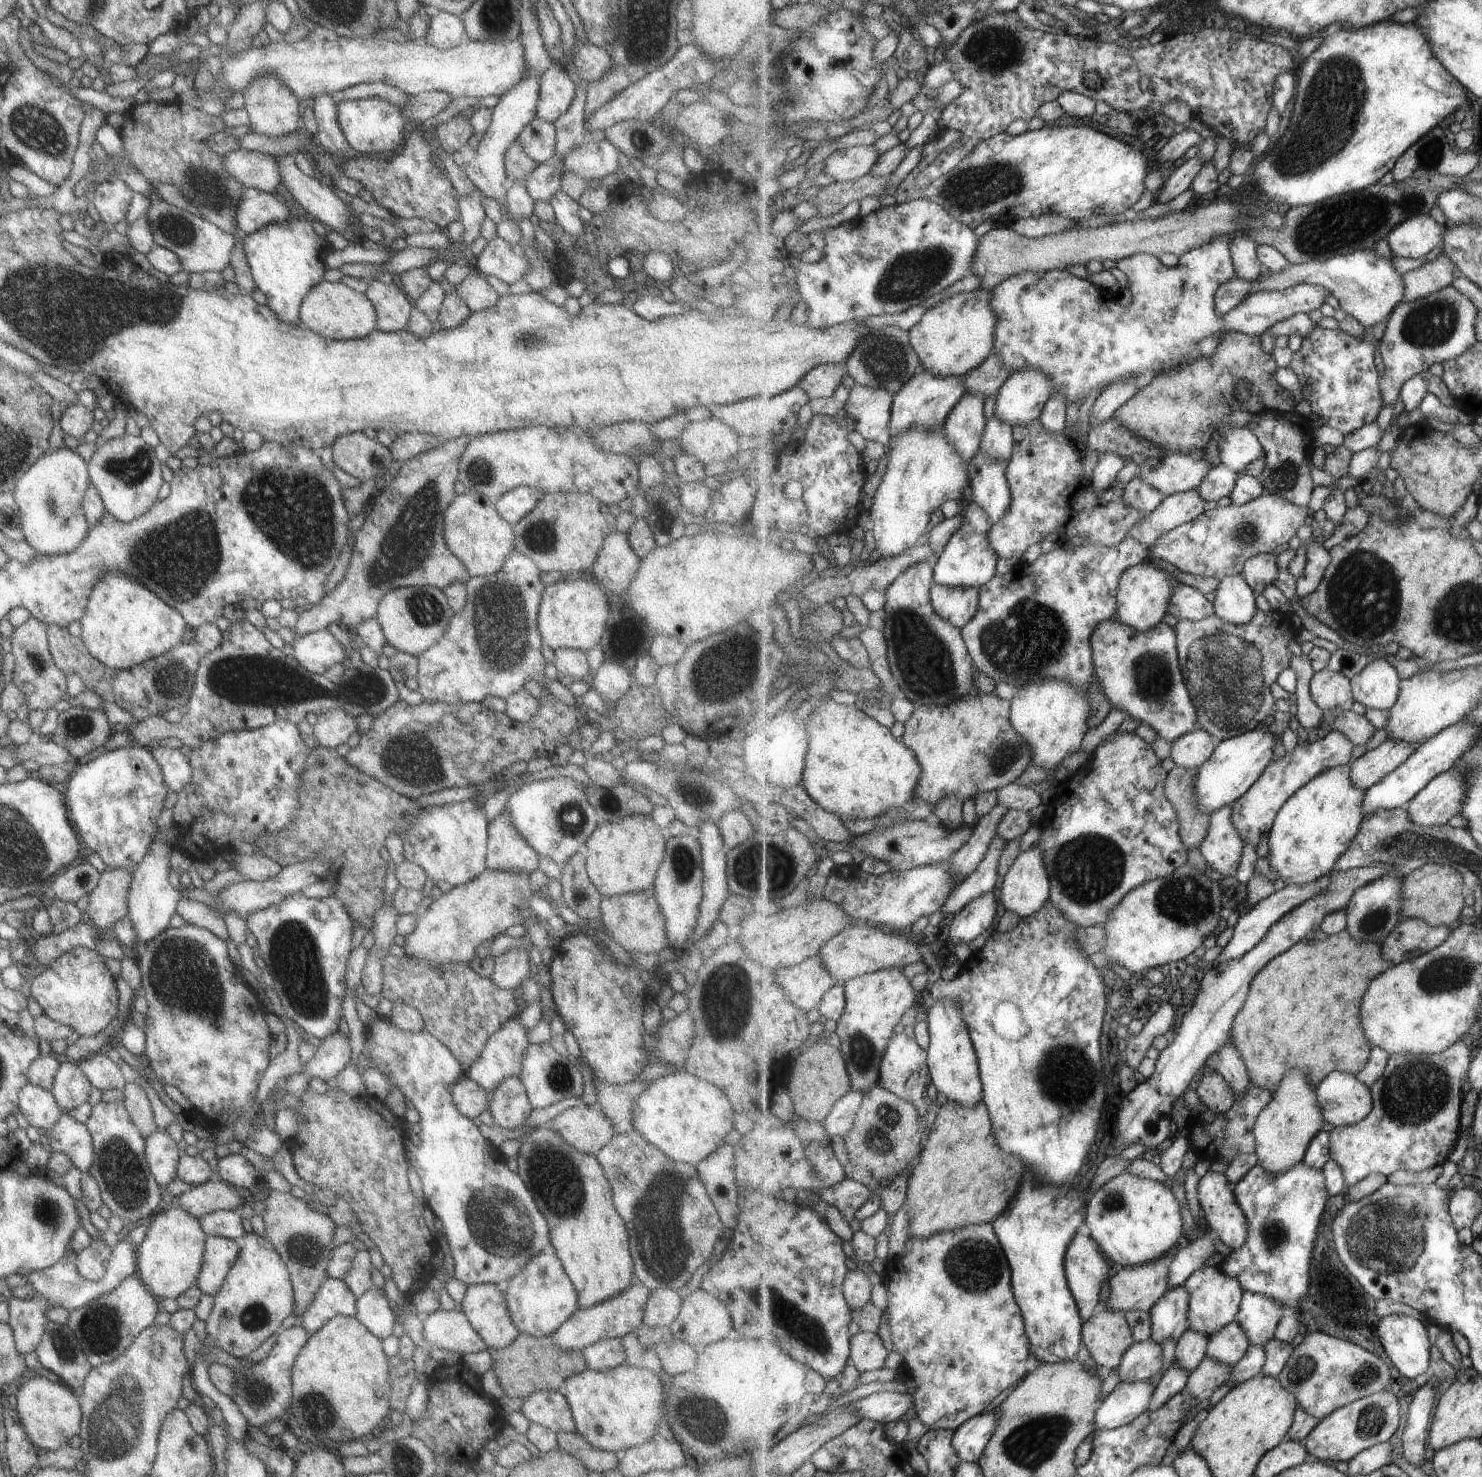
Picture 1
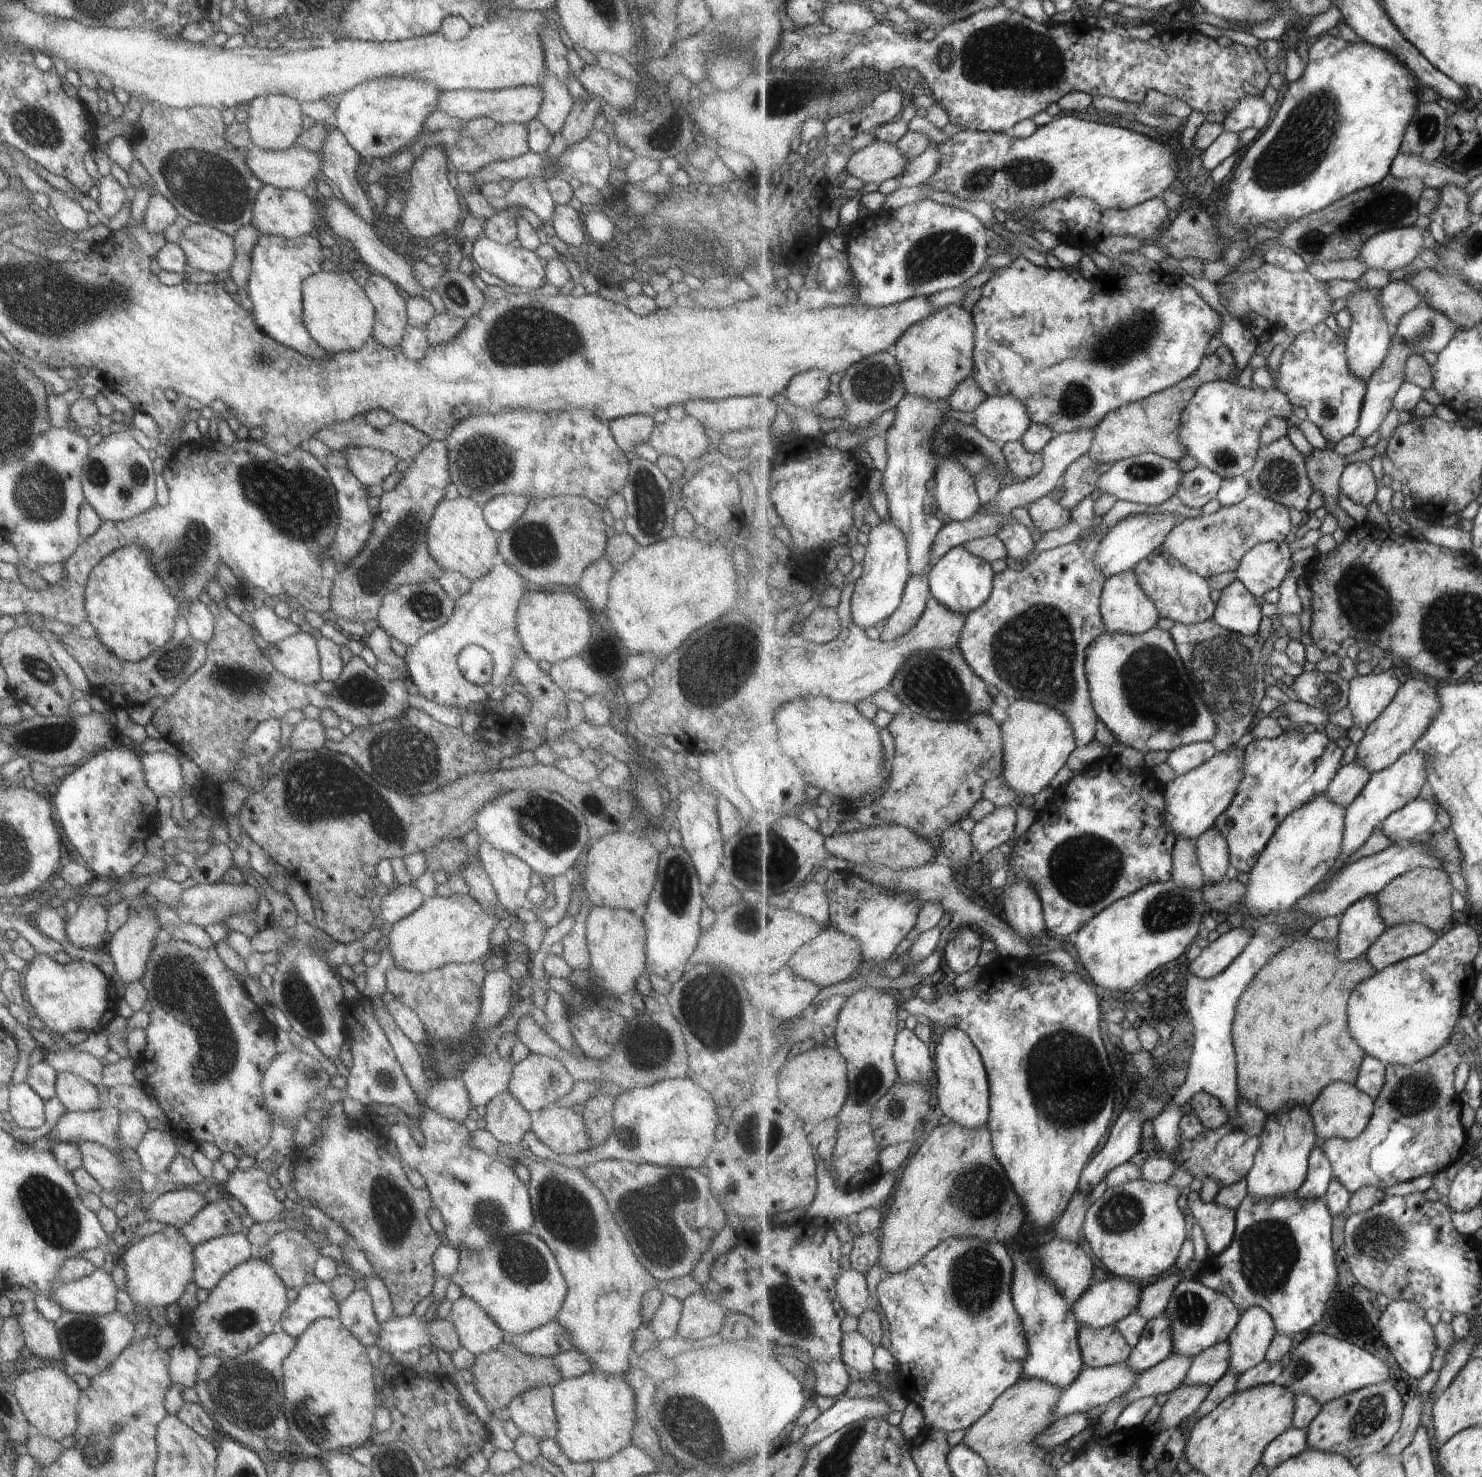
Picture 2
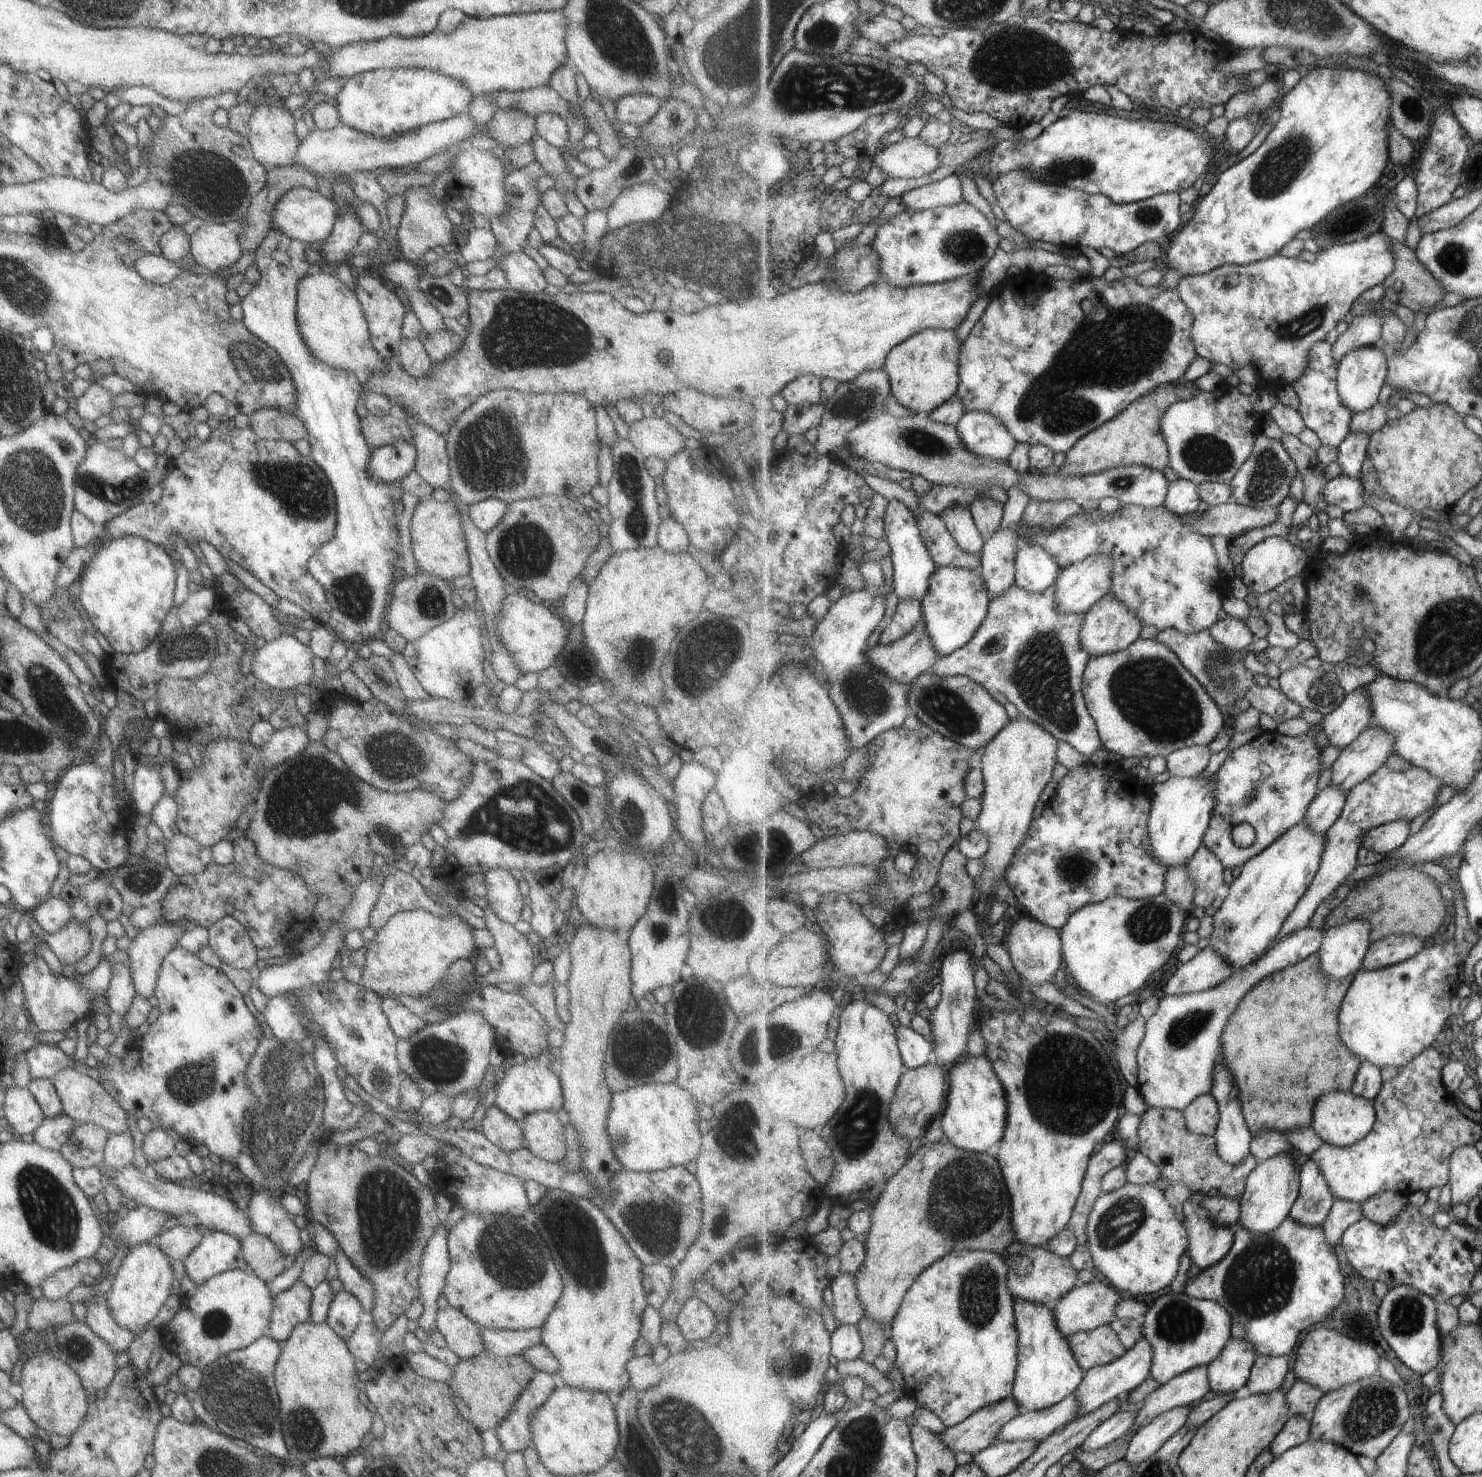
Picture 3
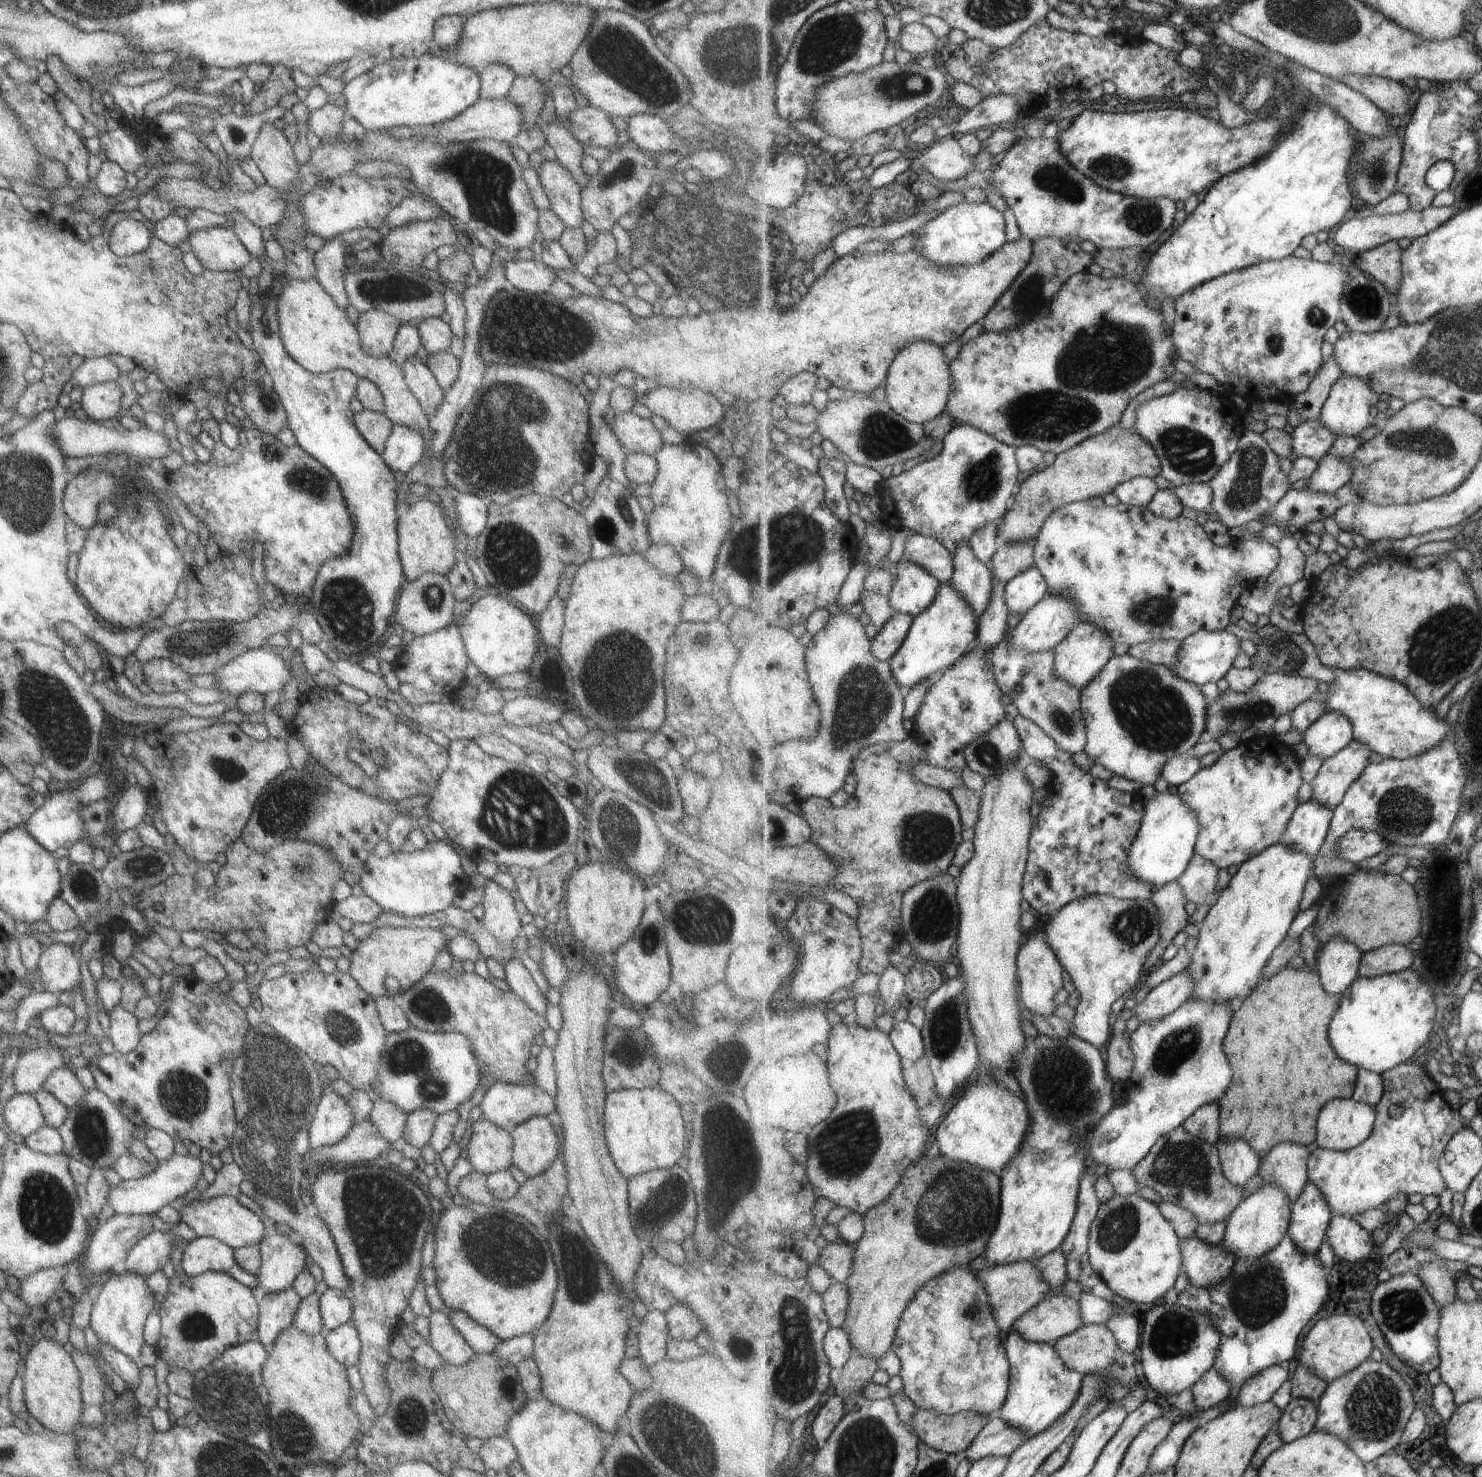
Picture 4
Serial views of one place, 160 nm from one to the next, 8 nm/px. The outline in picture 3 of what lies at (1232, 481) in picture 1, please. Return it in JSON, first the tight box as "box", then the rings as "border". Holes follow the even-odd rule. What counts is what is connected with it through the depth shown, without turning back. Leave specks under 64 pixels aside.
{"box":[1164,478,1202,515],"border":[[[1183,478],[1170,482],[1164,506],[1177,515],[1193,514],[1202,501],[1197,488],[1195,482]]]}

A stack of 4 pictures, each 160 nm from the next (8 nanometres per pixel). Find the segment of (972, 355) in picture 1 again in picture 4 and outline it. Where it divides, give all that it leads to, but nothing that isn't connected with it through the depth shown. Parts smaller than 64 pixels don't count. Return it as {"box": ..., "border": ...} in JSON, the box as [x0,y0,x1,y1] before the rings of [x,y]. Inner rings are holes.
{"box":[885,340,953,425],"border":[[[921,340],[917,344],[907,345],[901,352],[897,352],[891,372],[885,386],[885,399],[889,406],[903,416],[905,420],[919,425],[925,425],[936,420],[948,409],[949,394],[953,378],[951,378],[951,364],[941,346]]]}

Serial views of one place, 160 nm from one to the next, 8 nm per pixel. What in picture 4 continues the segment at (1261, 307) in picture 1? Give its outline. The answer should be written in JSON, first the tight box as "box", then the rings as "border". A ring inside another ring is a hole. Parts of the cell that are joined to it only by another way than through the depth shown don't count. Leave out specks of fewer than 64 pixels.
{"box":[947,271,1178,456],"border":[[[1084,271],[1067,280],[1065,286],[1061,288],[1061,292],[1057,292],[1057,298],[1053,300],[1052,312],[1047,317],[1033,320],[1033,322],[1025,324],[1021,330],[1013,332],[1009,330],[1007,338],[1005,338],[1005,332],[981,332],[978,337],[968,341],[962,346],[957,358],[952,360],[951,364],[953,385],[951,386],[951,394],[949,394],[947,410],[951,414],[955,426],[957,428],[959,426],[973,426],[973,428],[984,430],[991,436],[995,436],[997,440],[1015,446],[1015,448],[1030,445],[1039,448],[1043,453],[1055,453],[1056,456],[1093,436],[1097,436],[1097,434],[1107,432],[1113,426],[1117,426],[1121,423],[1129,404],[1141,395],[1141,392],[1175,374],[1175,360],[1178,359],[1177,346],[1173,342],[1173,332],[1172,330],[1167,332],[1163,312],[1158,306],[1147,300],[1147,296],[1143,292],[1140,283],[1135,284],[1135,282],[1119,276],[1099,278],[1098,275],[1093,276],[1091,272]]]}

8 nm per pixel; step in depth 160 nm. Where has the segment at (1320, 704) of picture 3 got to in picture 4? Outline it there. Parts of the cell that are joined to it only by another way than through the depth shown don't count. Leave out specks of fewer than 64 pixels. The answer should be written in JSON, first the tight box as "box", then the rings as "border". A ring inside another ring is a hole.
{"box":[1200,672,1324,742],"border":[[[1265,672],[1249,692],[1235,692],[1233,688],[1228,687],[1221,692],[1219,698],[1209,702],[1209,720],[1200,740],[1201,742],[1217,740],[1225,732],[1240,736],[1241,732],[1251,728],[1255,729],[1257,737],[1273,736],[1275,720],[1279,716],[1291,714],[1299,704],[1316,699],[1322,690],[1321,686],[1324,685],[1312,677]]]}

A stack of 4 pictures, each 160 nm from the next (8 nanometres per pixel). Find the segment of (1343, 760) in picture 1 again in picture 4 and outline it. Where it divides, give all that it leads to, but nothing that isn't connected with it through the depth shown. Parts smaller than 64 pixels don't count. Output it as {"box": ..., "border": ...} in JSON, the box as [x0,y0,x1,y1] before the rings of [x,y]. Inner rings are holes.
{"box":[1178,735,1304,869],"border":[[[1274,735],[1254,736],[1226,751],[1215,764],[1202,768],[1192,780],[1181,785],[1178,788],[1179,796],[1197,812],[1201,826],[1196,854],[1211,860],[1219,869],[1227,869],[1233,865],[1239,868],[1247,860],[1261,855],[1267,848],[1281,843],[1289,820],[1300,806],[1299,788],[1304,784],[1301,761],[1302,758],[1285,744],[1281,744]]]}

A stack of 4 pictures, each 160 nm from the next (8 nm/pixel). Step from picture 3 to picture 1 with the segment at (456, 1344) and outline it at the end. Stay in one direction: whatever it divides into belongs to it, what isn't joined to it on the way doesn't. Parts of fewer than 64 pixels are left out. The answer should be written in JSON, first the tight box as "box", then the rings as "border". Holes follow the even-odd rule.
{"box":[458,1285,520,1348],"border":[[[469,1285],[458,1306],[461,1306],[458,1310],[488,1348],[507,1346],[520,1333],[510,1319],[500,1285]]]}

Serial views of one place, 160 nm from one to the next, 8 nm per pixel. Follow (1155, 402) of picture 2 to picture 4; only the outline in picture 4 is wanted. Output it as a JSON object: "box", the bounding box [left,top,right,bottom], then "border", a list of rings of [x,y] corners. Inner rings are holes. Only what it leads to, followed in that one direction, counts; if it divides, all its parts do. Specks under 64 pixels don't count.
{"box":[998,423,1161,544],"border":[[[1119,423],[1107,432],[1097,434],[1057,455],[1051,466],[1025,475],[1015,504],[1005,517],[998,521],[1001,541],[1007,544],[1035,541],[1053,510],[1065,504],[1101,498],[1112,493],[1121,482],[1139,476],[1155,478],[1160,476],[1160,473],[1161,462],[1155,448],[1145,438],[1141,438],[1137,430],[1125,430]]]}

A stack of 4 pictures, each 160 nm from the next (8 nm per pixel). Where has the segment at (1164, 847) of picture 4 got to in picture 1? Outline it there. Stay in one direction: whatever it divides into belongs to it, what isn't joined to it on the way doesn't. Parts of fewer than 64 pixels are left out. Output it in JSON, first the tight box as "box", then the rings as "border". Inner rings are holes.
{"box":[1196,722,1280,816],"border":[[[1265,722],[1252,731],[1220,741],[1209,760],[1199,767],[1196,795],[1198,796],[1198,807],[1202,811],[1211,816],[1213,811],[1225,805],[1233,805],[1268,770],[1268,766],[1273,760],[1275,746],[1280,742],[1280,737],[1271,732],[1267,725],[1268,722]]]}

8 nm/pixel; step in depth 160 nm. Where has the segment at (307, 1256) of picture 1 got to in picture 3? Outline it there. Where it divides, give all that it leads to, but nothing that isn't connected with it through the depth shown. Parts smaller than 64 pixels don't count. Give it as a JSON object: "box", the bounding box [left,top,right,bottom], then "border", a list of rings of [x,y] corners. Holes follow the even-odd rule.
{"box":[240,1231,292,1282],"border":[[[250,1231],[240,1242],[241,1258],[248,1270],[262,1282],[267,1282],[281,1274],[292,1263],[291,1256],[281,1256],[281,1252],[259,1233]]]}

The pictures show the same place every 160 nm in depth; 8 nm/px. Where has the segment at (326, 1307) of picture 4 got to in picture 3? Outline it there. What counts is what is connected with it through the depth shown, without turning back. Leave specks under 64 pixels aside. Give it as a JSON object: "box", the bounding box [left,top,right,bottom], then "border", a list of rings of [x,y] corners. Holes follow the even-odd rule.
{"box":[324,1291,361,1339],"border":[[[339,1291],[333,1295],[333,1300],[327,1308],[324,1323],[343,1339],[353,1332],[355,1324],[359,1322],[359,1312],[361,1312],[359,1302],[351,1294]]]}

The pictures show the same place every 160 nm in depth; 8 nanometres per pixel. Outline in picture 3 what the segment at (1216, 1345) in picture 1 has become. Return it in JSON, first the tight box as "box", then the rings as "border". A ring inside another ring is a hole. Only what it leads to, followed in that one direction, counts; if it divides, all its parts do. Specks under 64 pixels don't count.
{"box":[1125,1366,1211,1444],"border":[[[1199,1366],[1193,1368],[1189,1372],[1179,1374],[1177,1378],[1167,1382],[1157,1388],[1155,1392],[1150,1394],[1145,1400],[1142,1408],[1137,1414],[1137,1422],[1131,1424],[1131,1431],[1125,1432],[1126,1436],[1130,1436],[1127,1443],[1130,1444],[1133,1436],[1145,1428],[1147,1424],[1151,1424],[1157,1416],[1179,1408],[1181,1406],[1193,1406],[1206,1400],[1211,1395],[1211,1387],[1209,1386],[1207,1366]]]}

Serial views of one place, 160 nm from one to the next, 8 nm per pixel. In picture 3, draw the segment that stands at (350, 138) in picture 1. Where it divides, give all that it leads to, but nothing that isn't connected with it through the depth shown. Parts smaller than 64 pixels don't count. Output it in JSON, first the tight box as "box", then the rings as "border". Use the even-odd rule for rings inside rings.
{"box":[336,68,472,138],"border":[[[377,68],[351,76],[336,93],[339,123],[375,138],[390,138],[451,118],[468,108],[472,93],[465,84],[425,68]]]}

